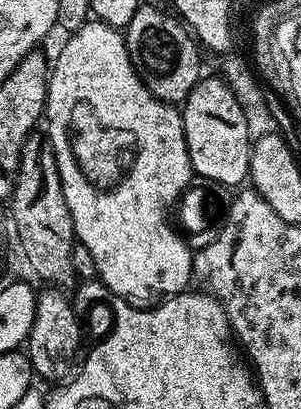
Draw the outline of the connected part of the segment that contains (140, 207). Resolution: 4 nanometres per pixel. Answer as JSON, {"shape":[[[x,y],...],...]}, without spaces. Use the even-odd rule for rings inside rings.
{"shape":[[[90,21],[72,32],[68,36],[69,39],[61,47],[61,52],[57,55],[57,60],[54,58],[51,63],[51,74],[49,77],[49,92],[45,98],[45,113],[43,116],[46,124],[55,117],[59,117],[63,123],[55,125],[55,127],[63,127],[55,133],[59,135],[47,135],[53,146],[55,161],[58,163],[58,173],[62,183],[107,183],[113,173],[115,173],[115,165],[123,165],[127,155],[139,155],[145,159],[139,159],[139,167],[133,169],[133,173],[139,171],[139,181],[135,181],[137,177],[131,173],[131,181],[129,183],[141,183],[141,185],[123,185],[123,195],[68,195],[66,198],[67,206],[71,211],[71,221],[74,222],[74,233],[76,235],[76,242],[81,243],[87,247],[88,252],[91,253],[92,260],[95,261],[95,269],[97,270],[96,278],[109,291],[110,295],[117,295],[121,299],[128,299],[130,301],[141,301],[137,299],[153,299],[149,301],[161,301],[166,297],[180,295],[182,291],[190,286],[191,281],[194,282],[195,276],[193,274],[193,256],[195,254],[194,248],[189,248],[185,244],[186,236],[182,234],[176,226],[169,224],[169,215],[171,219],[171,212],[176,208],[182,195],[186,194],[187,188],[194,182],[195,176],[193,174],[193,166],[191,165],[191,157],[187,153],[187,137],[183,129],[183,121],[181,120],[181,112],[172,103],[164,103],[162,99],[156,99],[152,93],[147,89],[147,85],[142,81],[141,76],[138,75],[133,62],[129,56],[129,50],[125,44],[124,34],[118,28],[107,25],[106,23],[99,23]],[[129,127],[133,133],[137,133],[139,145],[141,145],[141,153],[135,153],[133,147],[127,147],[125,139],[119,139],[119,131]]]}

